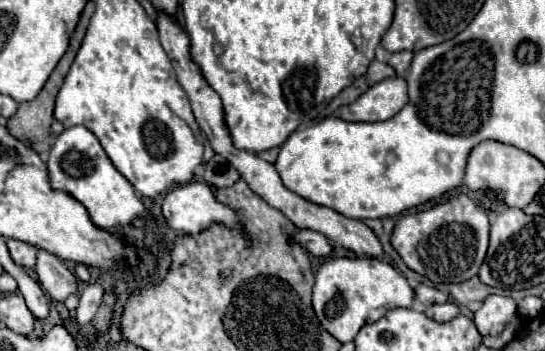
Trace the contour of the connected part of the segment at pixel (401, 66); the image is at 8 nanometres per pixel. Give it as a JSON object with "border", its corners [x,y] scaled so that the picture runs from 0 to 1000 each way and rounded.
{"border":[[[741,142],[741,148],[723,148],[719,160],[716,160],[716,171],[712,171],[712,182],[716,188],[723,188],[723,199],[727,199],[727,211],[730,217],[741,217],[741,205],[752,194],[752,177],[756,177],[756,148],[749,148],[749,142]]]}

